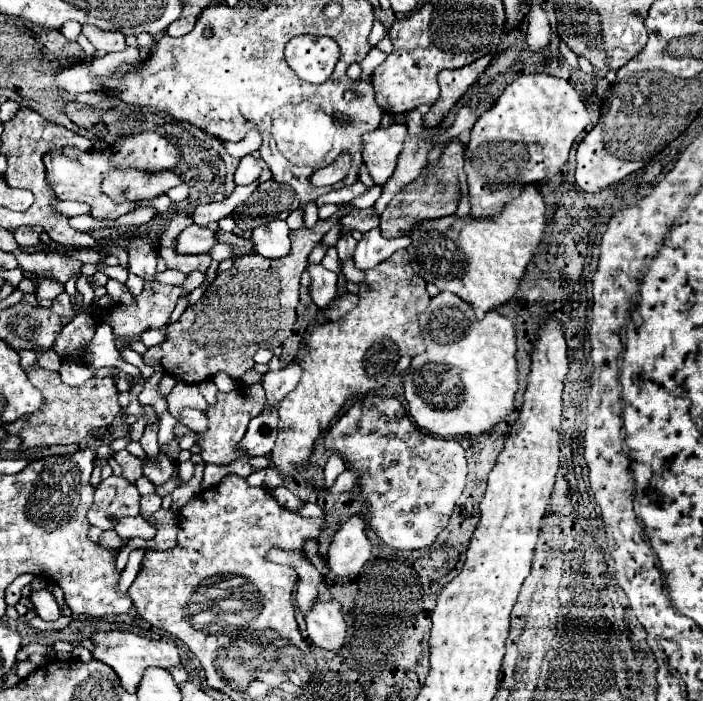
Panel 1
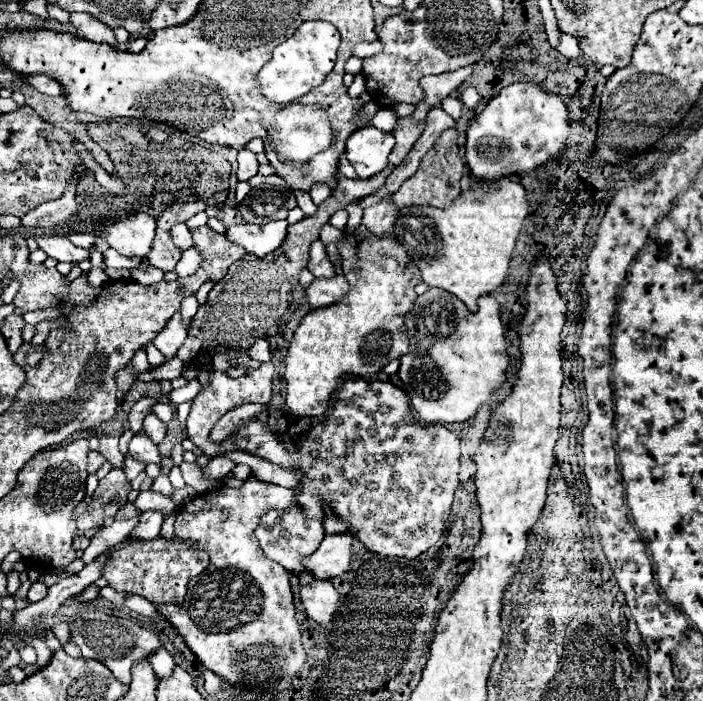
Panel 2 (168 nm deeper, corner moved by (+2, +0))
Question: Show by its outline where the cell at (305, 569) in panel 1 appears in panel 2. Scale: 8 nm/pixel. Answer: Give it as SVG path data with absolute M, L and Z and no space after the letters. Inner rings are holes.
M363 378L345 380L339 388L339 400L335 402L331 416L327 416L325 422L315 424L303 440L293 444L293 450L285 448L283 440L261 420L249 420L237 430L237 436L241 450L261 456L273 464L297 466L303 470L305 478L297 488L293 506L287 512L269 510L255 530L265 556L287 568L291 574L301 574L303 558L317 550L317 536L323 536L323 504L353 526L355 536L367 546L367 550L381 556L417 558L427 552L447 528L449 512L441 512L441 508L451 508L453 494L459 488L459 438L443 426L417 424L413 420L407 394L391 382Z

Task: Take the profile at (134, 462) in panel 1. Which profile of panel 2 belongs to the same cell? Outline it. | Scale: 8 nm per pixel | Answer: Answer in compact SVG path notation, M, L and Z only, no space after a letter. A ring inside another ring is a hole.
M101 438L99 440L101 446L99 446L99 452L113 464L113 468L121 468L123 462L125 462L125 456L119 452L119 440L117 438Z

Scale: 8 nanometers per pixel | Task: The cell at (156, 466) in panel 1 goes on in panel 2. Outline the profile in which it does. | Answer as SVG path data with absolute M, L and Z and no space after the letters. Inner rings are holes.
M139 432L133 436L133 440L129 442L129 456L133 456L135 460L143 462L143 464L159 464L161 456L159 456L159 448L157 444L153 444L145 432Z

